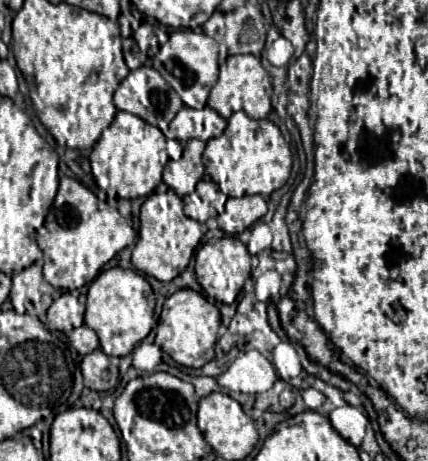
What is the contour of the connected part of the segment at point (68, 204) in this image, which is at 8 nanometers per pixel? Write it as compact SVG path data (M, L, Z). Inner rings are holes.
M64 176L36 240L44 252L44 278L58 290L76 290L90 284L104 264L130 246L136 240L136 230L122 220L116 208L96 198L96 194L78 180Z

